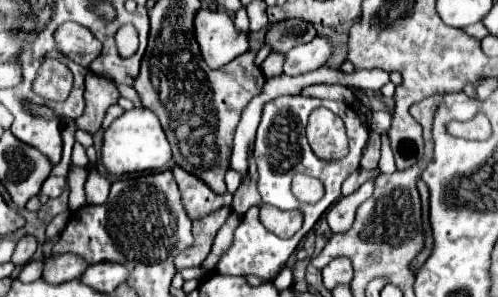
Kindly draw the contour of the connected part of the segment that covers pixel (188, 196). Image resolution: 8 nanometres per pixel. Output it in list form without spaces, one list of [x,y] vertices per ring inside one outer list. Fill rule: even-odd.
[[[179,165],[173,167],[173,175],[175,175],[175,181],[181,191],[183,207],[187,211],[187,215],[191,217],[191,221],[201,219],[201,217],[213,213],[215,209],[231,205],[231,193],[215,195],[211,189],[207,189],[207,185],[203,181],[199,181],[195,175],[187,173]]]

